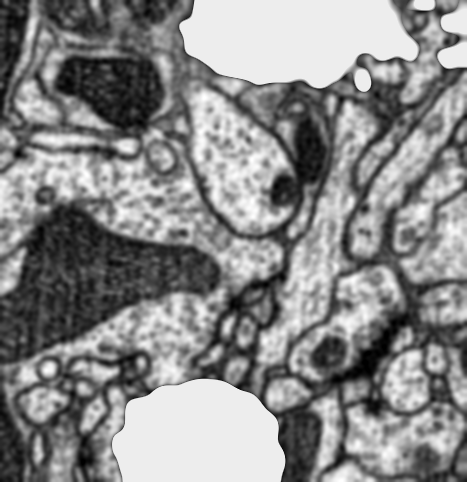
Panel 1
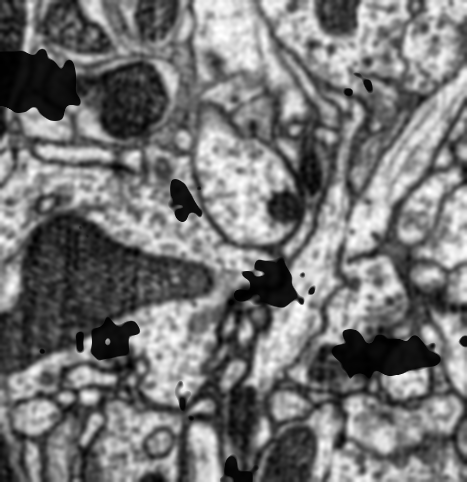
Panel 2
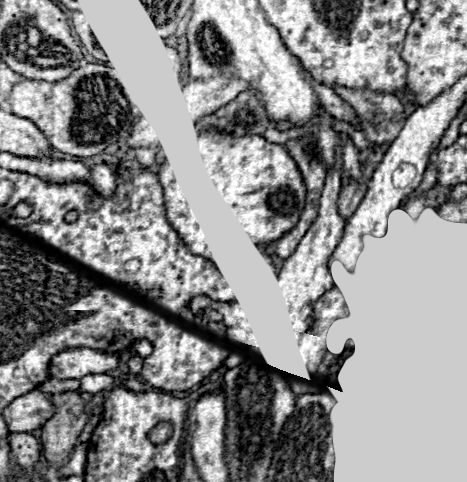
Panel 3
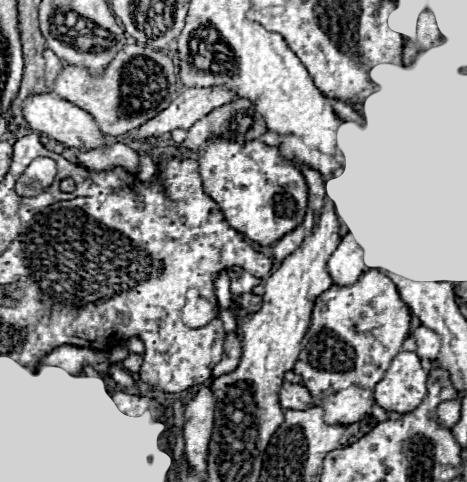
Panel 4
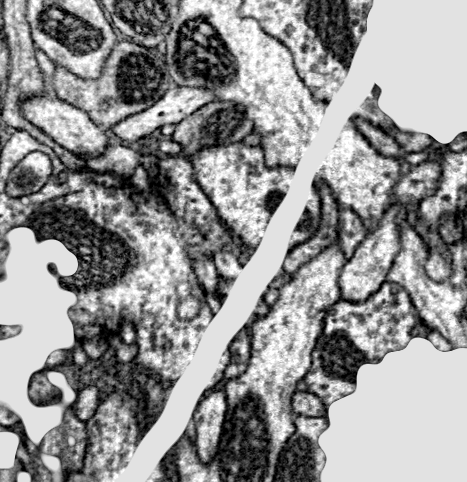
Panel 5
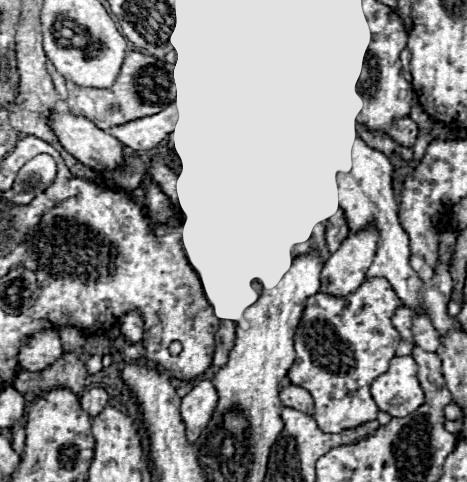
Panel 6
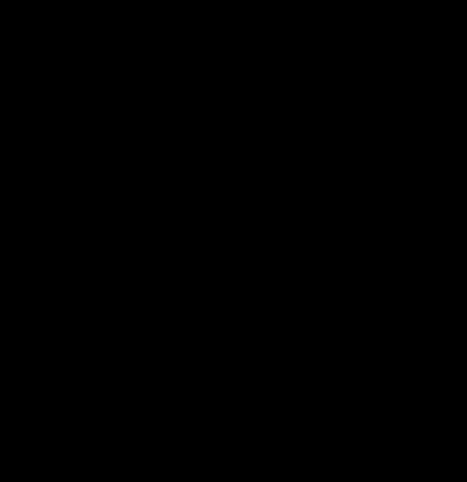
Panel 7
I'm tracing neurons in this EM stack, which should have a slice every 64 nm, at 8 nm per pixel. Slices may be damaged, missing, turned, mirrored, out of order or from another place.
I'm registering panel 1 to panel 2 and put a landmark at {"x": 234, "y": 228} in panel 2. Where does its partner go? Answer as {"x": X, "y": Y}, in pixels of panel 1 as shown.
{"x": 234, "y": 218}

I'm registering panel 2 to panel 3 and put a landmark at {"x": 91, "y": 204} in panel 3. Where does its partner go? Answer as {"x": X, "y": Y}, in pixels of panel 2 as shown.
{"x": 131, "y": 191}

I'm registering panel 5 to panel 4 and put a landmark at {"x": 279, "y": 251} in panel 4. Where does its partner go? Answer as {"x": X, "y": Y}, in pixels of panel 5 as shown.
{"x": 291, "y": 259}

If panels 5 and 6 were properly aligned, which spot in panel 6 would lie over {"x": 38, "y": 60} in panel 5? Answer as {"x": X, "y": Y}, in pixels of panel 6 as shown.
{"x": 48, "y": 67}

